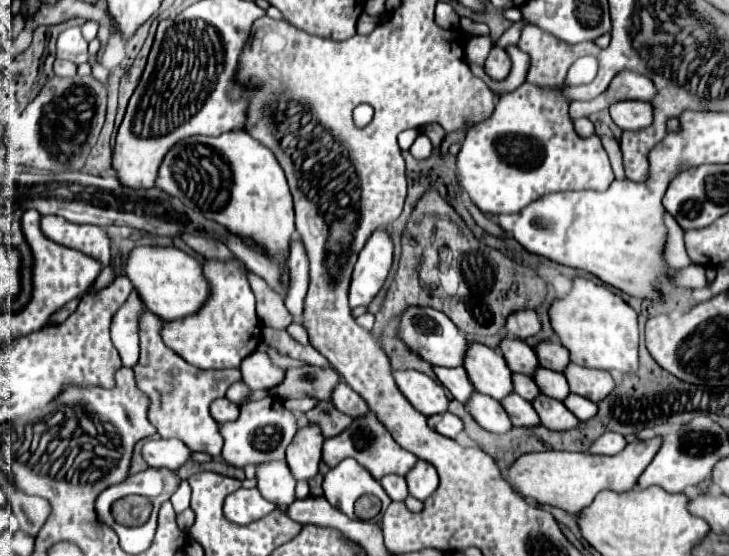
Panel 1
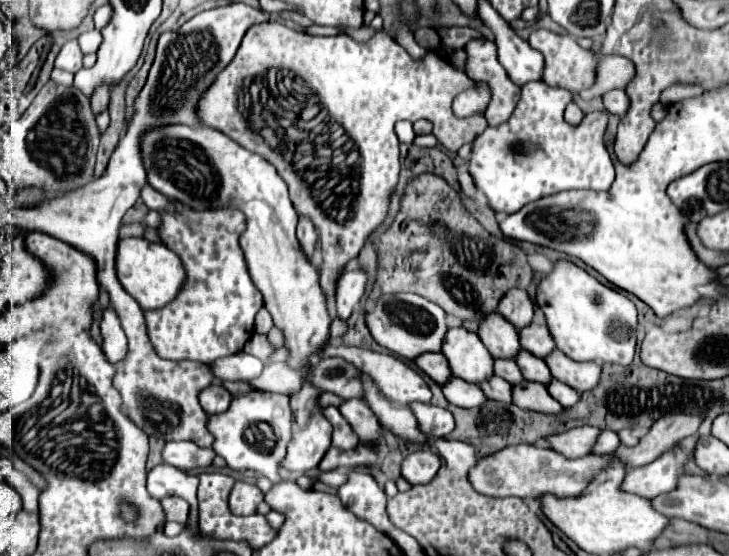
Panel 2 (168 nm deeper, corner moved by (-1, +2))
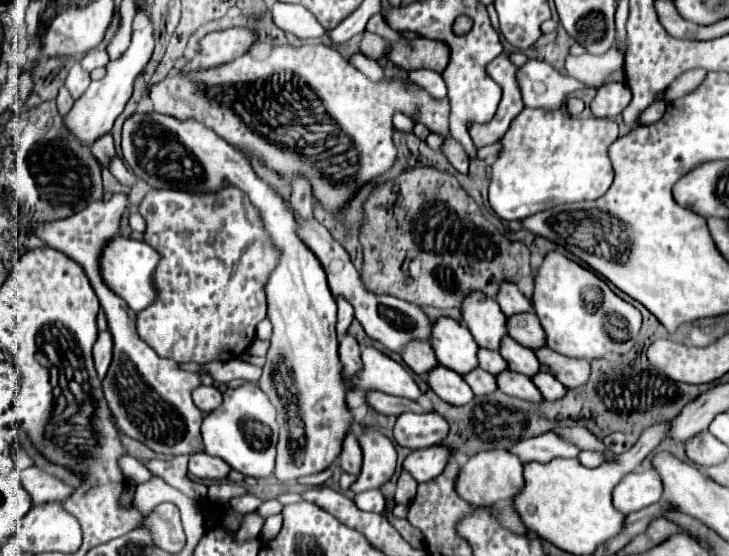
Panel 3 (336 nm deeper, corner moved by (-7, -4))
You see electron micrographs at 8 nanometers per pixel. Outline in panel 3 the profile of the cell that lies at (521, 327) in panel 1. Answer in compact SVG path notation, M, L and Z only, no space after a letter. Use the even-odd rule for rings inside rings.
M510 281L502 283L500 289L498 289L498 295L496 295L496 301L500 305L500 309L504 311L506 317L510 315L516 315L516 313L526 313L526 311L532 311L532 305L530 301L518 291L518 287Z

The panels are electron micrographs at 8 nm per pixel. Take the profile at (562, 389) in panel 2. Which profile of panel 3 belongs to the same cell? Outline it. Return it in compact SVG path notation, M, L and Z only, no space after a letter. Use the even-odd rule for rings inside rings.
M536 373L534 377L532 377L532 383L538 387L538 391L540 391L540 395L544 397L544 399L560 399L564 393L566 393L566 387L560 383L560 381L556 381L550 373Z

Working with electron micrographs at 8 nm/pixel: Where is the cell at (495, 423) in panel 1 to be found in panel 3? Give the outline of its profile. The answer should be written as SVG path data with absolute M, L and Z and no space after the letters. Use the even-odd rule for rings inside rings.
M436 365L434 369L430 369L426 373L426 383L432 387L432 391L446 403L450 405L462 405L468 403L474 395L472 389L464 383L462 375L458 375L456 371Z

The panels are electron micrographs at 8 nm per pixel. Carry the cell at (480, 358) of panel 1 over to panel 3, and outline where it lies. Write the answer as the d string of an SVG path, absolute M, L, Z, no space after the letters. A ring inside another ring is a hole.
M440 317L434 321L430 345L438 363L460 375L472 371L478 365L476 341L462 323L450 317Z

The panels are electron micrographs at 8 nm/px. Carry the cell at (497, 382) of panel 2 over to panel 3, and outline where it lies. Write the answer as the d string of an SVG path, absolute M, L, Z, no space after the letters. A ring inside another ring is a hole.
M480 367L472 369L470 373L466 373L462 377L470 385L474 395L488 395L488 393L496 391L496 379L494 379L494 375L488 375L488 371L484 371Z

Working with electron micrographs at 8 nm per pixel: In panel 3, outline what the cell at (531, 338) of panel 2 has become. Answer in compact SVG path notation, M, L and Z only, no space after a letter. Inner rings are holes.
M520 313L520 315L512 315L506 321L508 325L508 335L522 343L528 349L536 349L544 345L544 331L540 329L540 323L536 319L536 315L530 313Z

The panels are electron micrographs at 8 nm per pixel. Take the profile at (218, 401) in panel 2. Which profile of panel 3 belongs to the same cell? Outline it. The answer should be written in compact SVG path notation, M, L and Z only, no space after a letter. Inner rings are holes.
M196 387L192 391L192 399L196 403L196 407L202 411L202 413L208 413L212 409L216 409L220 403L222 403L222 393L216 389L216 387Z

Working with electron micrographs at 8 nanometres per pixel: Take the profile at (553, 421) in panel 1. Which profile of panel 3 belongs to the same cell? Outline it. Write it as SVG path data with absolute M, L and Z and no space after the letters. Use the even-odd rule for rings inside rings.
M504 369L496 375L496 385L500 391L504 391L506 395L512 395L512 397L520 397L520 399L526 399L526 401L542 401L542 395L540 391L536 389L536 385L532 383L530 377L526 375L520 375L516 371L510 371L510 369Z

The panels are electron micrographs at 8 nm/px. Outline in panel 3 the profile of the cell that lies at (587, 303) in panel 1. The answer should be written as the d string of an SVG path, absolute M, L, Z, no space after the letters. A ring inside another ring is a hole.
M550 251L542 265L538 267L538 273L534 277L534 295L532 295L532 307L540 319L540 325L546 333L546 345L566 357L576 357L576 359L600 359L610 351L616 353L626 353L634 345L634 335L640 331L642 315L640 311L622 301L618 295L612 293L612 289L590 269L582 267L580 263L569 259L558 251Z

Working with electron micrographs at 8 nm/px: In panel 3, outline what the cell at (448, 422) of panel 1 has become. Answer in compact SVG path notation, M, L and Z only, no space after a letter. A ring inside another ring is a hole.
M402 413L394 425L394 441L400 447L424 449L442 443L448 435L448 423L438 413Z

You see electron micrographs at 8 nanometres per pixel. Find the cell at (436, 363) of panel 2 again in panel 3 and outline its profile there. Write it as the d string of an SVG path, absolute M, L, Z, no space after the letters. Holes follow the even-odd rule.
M412 339L412 343L406 343L404 349L400 351L400 357L418 375L424 375L426 371L438 365L430 343L422 339Z

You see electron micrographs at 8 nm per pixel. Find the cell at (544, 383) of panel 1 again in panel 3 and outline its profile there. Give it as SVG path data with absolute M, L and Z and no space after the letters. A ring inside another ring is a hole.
M508 335L500 341L500 355L504 357L504 361L508 363L508 369L522 373L522 375L536 375L540 371L538 359L532 353L532 349L522 347L520 343L516 343L514 339L510 339Z

